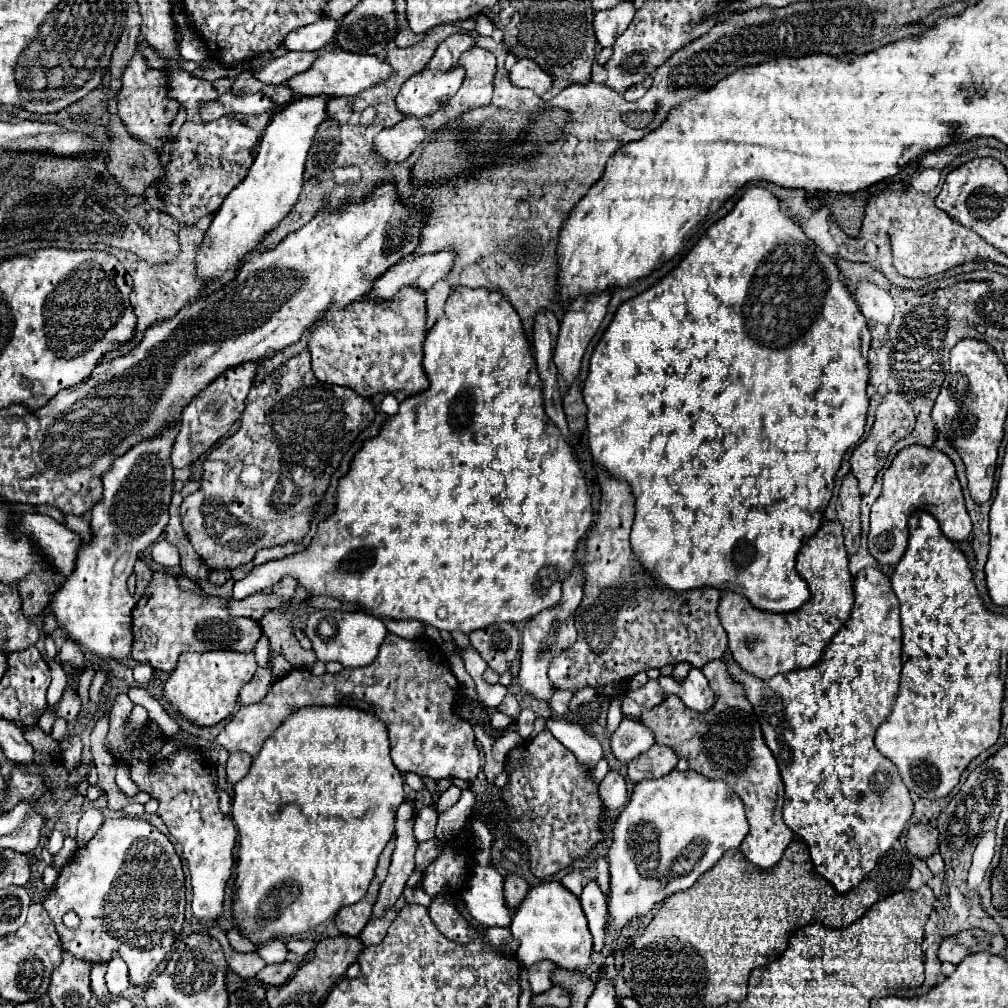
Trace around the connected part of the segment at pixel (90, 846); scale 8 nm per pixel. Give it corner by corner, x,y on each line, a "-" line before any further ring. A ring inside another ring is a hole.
116,817
106,819
96,835
76,851
74,859
62,869
56,889
44,897
44,909
48,909
66,951
90,963
106,963
110,961
110,953
118,951
128,965
130,981
144,987
166,959
166,953
172,949
176,935
182,929
184,891
182,863
170,839
146,819
-
68,911
74,911
80,917
80,925
76,929
68,929
62,923
62,917

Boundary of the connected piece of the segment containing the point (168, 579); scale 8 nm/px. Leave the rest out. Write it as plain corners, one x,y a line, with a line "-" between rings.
156,571
144,593
132,611
134,643
130,657
136,663
150,663
162,673
170,673
176,667
180,653
184,651
252,651
262,635
258,621
250,617
234,617
228,613
228,601
222,597
204,597
196,591
178,589
174,575

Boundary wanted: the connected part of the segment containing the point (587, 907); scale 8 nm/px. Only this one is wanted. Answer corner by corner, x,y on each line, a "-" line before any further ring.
590,881
584,887
580,901
582,901
582,909
588,919
588,929
590,929
592,943
594,943
592,949
596,953
600,953
606,945
606,915
608,915
606,897
600,891
600,887
596,885
596,881

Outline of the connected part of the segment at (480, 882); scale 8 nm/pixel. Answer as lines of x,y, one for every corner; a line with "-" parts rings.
476,865
466,881
464,889
464,907
472,919
476,919
482,927
508,927
510,911
504,905
504,877
492,865
480,867

